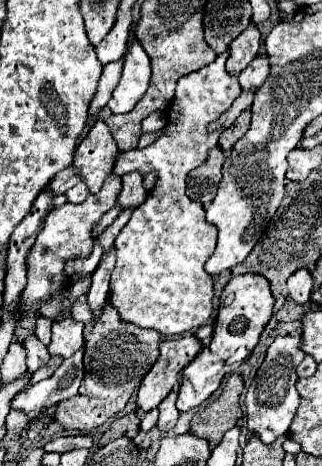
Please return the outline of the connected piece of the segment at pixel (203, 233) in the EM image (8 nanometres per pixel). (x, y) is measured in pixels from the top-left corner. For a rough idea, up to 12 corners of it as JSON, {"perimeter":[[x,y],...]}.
{"perimeter":[[229,53],[177,81],[163,133],[113,171],[157,173],[117,235],[109,303],[181,335],[213,311],[217,227],[187,175],[241,93]]}

